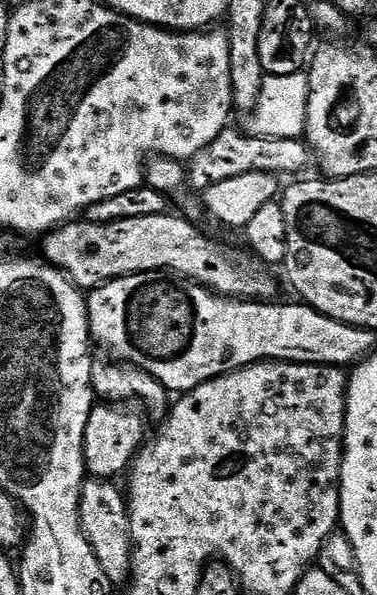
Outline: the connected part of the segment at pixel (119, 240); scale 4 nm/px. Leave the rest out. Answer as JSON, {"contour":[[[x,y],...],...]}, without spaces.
{"contour":[[[168,212],[159,215],[147,215],[143,219],[125,219],[112,221],[106,225],[99,225],[88,219],[77,219],[68,225],[60,226],[46,234],[44,260],[53,268],[61,270],[78,289],[92,291],[108,281],[115,281],[120,277],[131,277],[136,273],[161,275],[164,269],[174,269],[178,278],[191,281],[194,285],[201,285],[211,293],[216,293],[228,299],[244,299],[258,303],[269,303],[274,300],[277,293],[277,281],[260,273],[257,269],[248,269],[247,266],[237,266],[219,246],[208,241],[197,230],[198,226],[187,220],[184,216],[169,217]]]}

